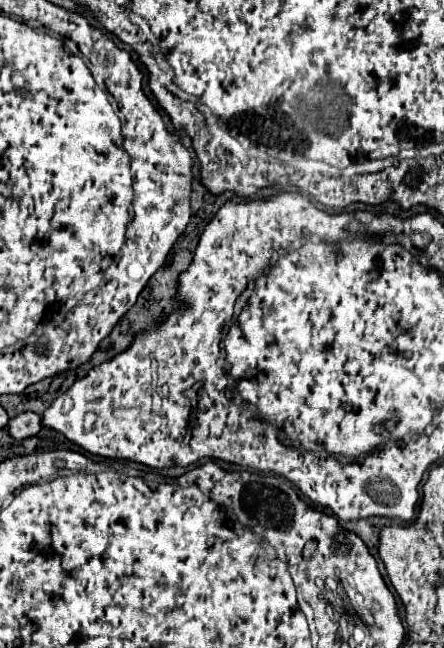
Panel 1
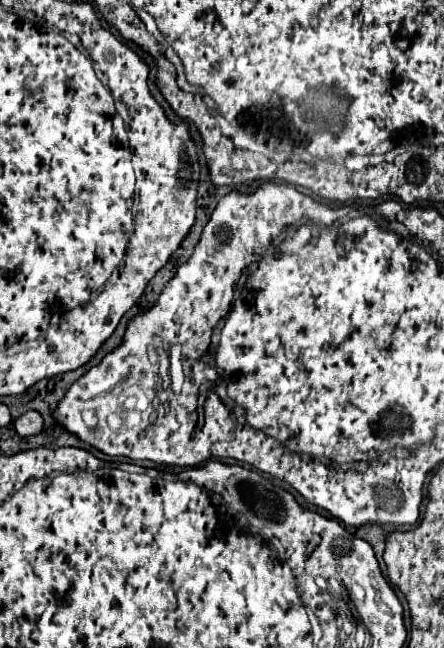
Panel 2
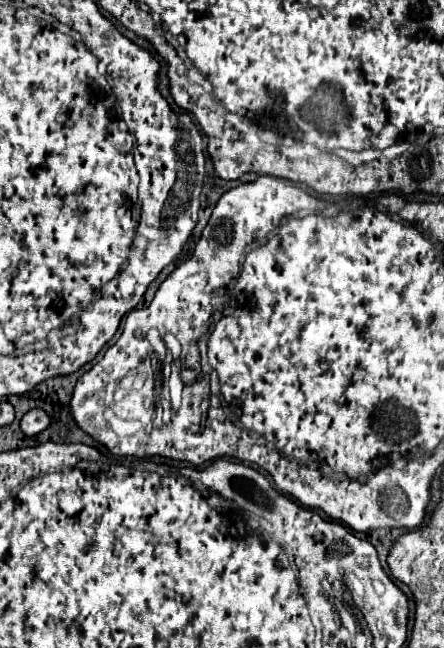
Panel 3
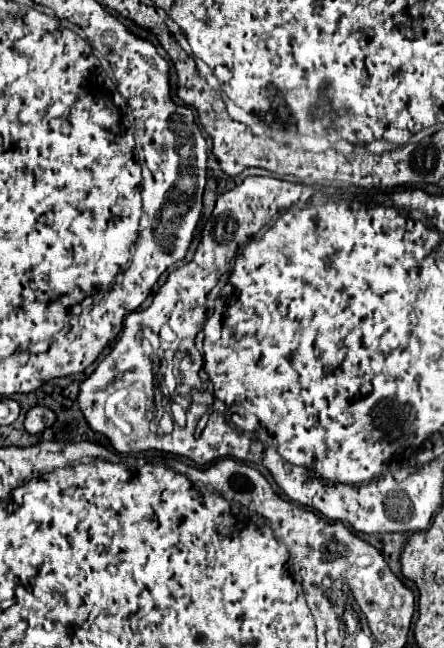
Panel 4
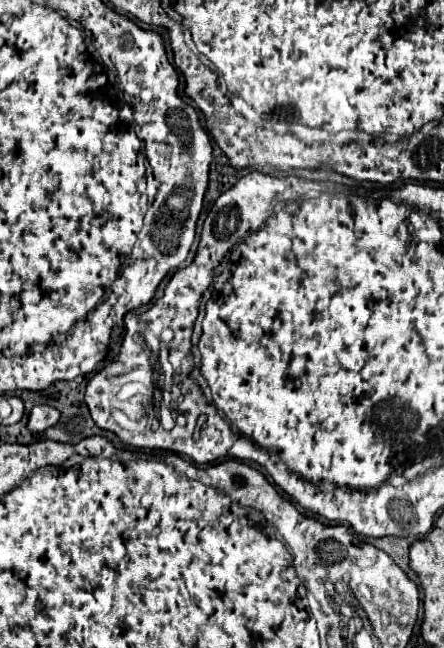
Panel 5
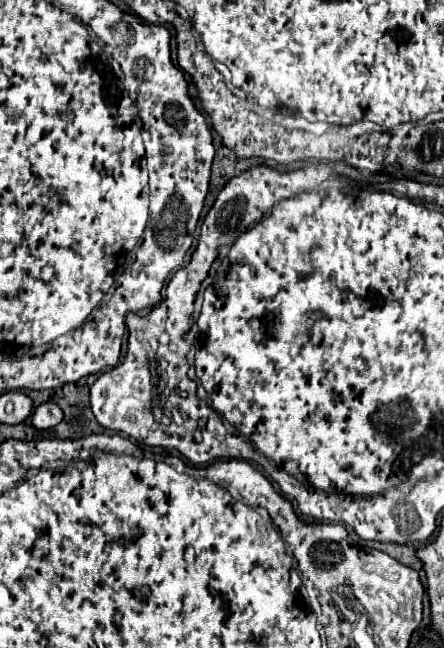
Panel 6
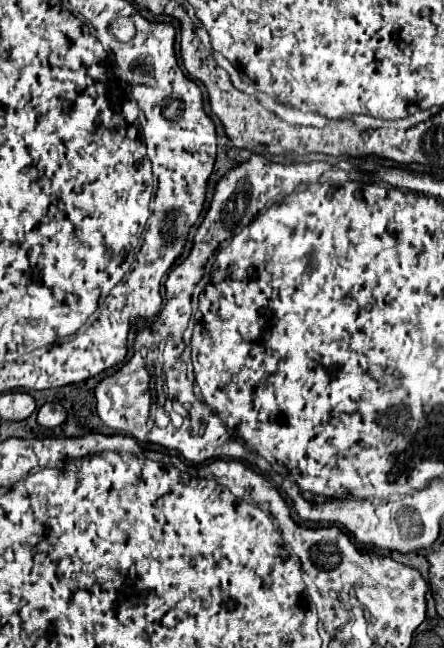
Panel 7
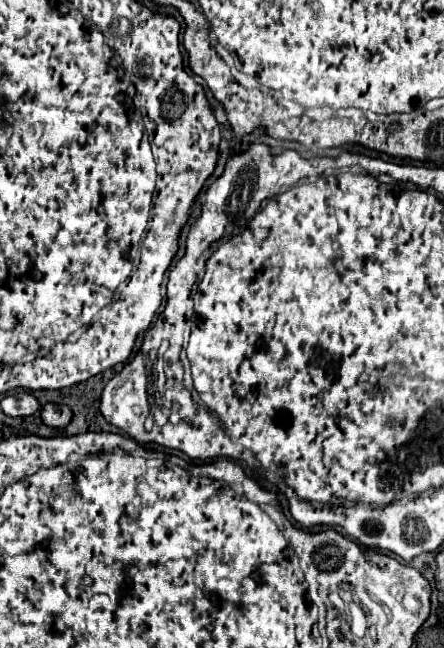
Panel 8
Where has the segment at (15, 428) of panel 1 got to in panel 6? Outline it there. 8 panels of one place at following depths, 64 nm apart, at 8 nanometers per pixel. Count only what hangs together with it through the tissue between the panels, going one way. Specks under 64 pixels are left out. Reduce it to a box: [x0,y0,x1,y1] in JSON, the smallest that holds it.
[32,402,64,430]

